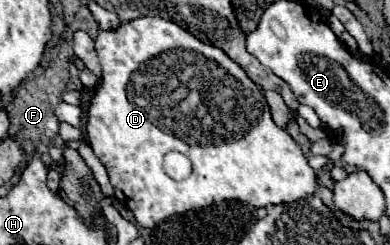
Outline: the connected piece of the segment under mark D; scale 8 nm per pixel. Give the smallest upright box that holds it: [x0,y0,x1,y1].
[88,16,316,228]

